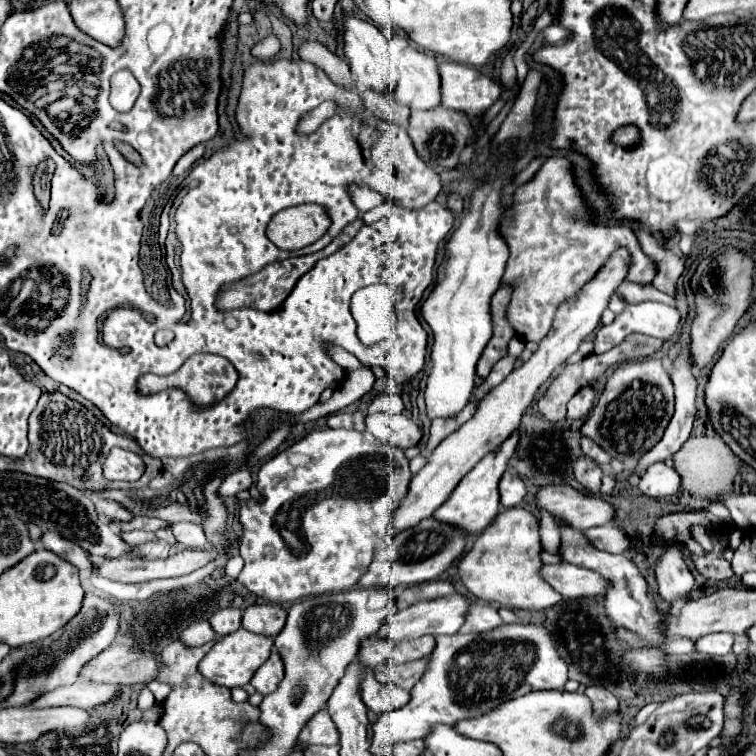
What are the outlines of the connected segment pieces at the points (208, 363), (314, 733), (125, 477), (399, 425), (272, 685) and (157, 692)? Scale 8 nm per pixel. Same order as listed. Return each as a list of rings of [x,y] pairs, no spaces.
[[[197,353],[189,357],[189,361],[178,371],[169,376],[157,376],[154,374],[145,374],[138,379],[137,388],[144,395],[153,394],[171,387],[183,389],[197,405],[209,405],[219,399],[223,399],[235,385],[235,369],[233,365],[219,355],[211,353]]]
[[[319,711],[309,719],[309,723],[299,733],[299,743],[305,745],[337,745],[337,725],[327,715],[329,711]]]
[[[110,452],[103,465],[103,475],[110,481],[137,481],[144,474],[141,455],[130,452]]]
[[[389,413],[367,415],[365,431],[369,431],[379,441],[393,445],[397,449],[413,447],[423,437],[421,429],[403,413],[399,413],[399,415],[389,415]]]
[[[273,651],[271,659],[265,661],[265,665],[261,665],[261,669],[253,675],[251,685],[255,687],[257,693],[269,695],[279,687],[281,679],[283,679],[283,661],[281,661],[279,653]]]
[[[153,681],[153,683],[149,683],[147,687],[153,691],[153,695],[155,695],[155,699],[157,699],[157,701],[165,701],[165,697],[169,695],[169,683]]]

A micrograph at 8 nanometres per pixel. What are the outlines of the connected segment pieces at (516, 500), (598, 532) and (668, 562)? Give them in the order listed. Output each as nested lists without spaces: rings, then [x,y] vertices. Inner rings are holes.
[[[505,471],[503,477],[501,477],[501,481],[499,481],[501,505],[503,505],[505,509],[507,509],[507,507],[517,507],[517,505],[523,501],[525,493],[527,493],[527,491],[525,491],[523,481],[521,481],[517,475]]]
[[[601,525],[585,531],[585,537],[593,547],[609,551],[609,553],[625,553],[629,549],[629,539],[623,529],[613,525]]]
[[[667,545],[657,569],[655,569],[659,595],[667,601],[683,601],[687,603],[691,599],[691,589],[695,585],[695,577],[689,571],[685,557],[677,545]]]

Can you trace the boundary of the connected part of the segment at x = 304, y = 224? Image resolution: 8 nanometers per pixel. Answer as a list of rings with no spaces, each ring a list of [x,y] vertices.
[[[297,205],[279,211],[269,227],[267,237],[285,251],[297,251],[321,239],[331,227],[329,213],[321,205]]]

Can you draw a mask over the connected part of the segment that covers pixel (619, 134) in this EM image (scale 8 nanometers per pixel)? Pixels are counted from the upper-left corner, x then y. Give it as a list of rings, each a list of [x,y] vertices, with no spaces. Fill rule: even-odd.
[[[633,125],[619,127],[613,133],[613,143],[621,143],[621,147],[633,147],[633,143],[639,143],[639,139],[641,139],[641,133]]]

